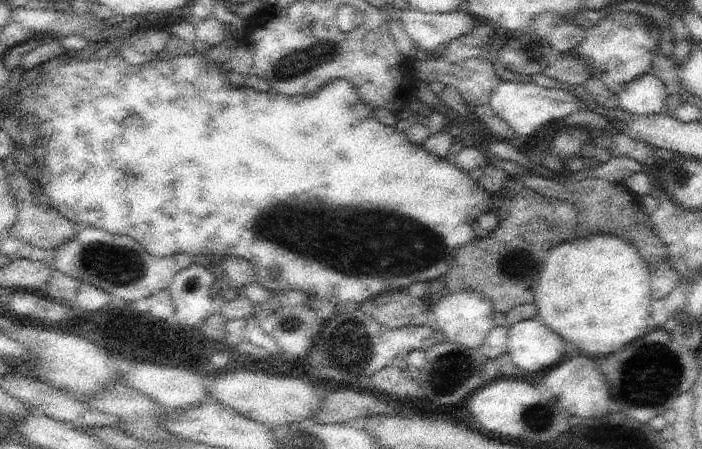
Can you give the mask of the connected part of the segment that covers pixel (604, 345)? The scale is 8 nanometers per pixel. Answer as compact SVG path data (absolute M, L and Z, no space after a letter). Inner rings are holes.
M595 232L591 238L575 238L571 242L563 242L551 248L543 262L535 292L535 306L537 320L559 334L565 342L575 344L581 352L589 356L613 354L637 340L641 334L649 332L649 326L645 326L645 320L651 316L651 276L647 262L631 242L613 234Z

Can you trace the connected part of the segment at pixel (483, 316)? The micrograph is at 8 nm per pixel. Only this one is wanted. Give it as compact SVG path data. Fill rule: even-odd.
M463 290L457 294L449 294L445 298L435 298L431 304L431 322L437 324L437 330L443 334L443 338L447 342L461 344L461 346L473 350L473 348L481 348L481 344L489 336L491 328L495 326L493 312L495 312L495 308L483 292Z

